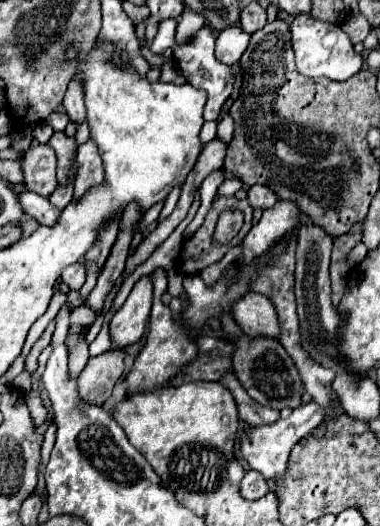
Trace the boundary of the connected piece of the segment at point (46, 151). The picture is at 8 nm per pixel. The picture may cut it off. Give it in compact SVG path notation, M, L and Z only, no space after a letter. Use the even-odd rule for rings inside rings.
M48 145L30 147L20 159L24 185L42 197L48 197L56 189L56 155Z

